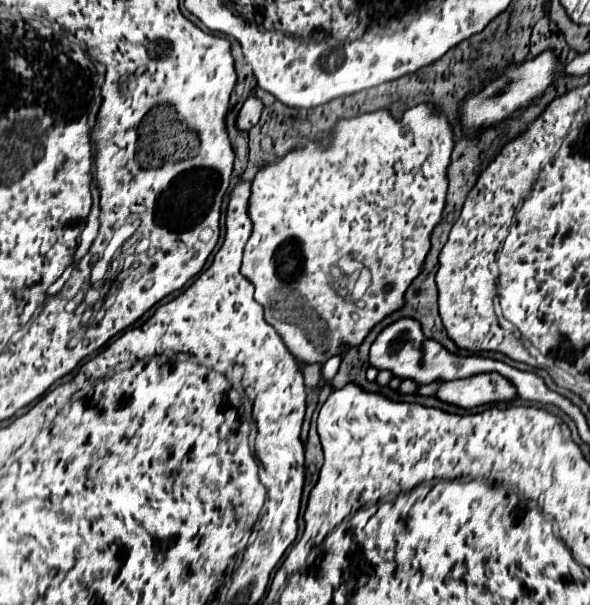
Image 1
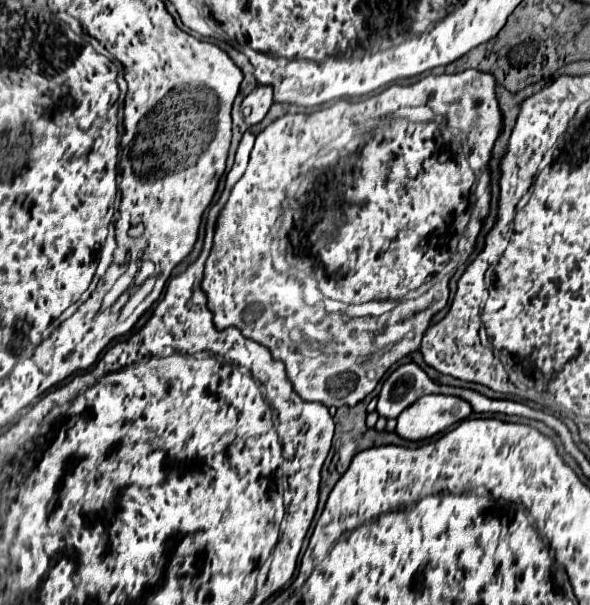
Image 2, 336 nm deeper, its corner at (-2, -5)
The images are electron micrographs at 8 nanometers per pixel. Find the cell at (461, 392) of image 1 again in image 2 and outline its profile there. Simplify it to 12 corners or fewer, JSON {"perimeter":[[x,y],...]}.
{"perimeter":[[423,395],[397,419],[403,439],[447,431],[473,413],[453,395]]}

